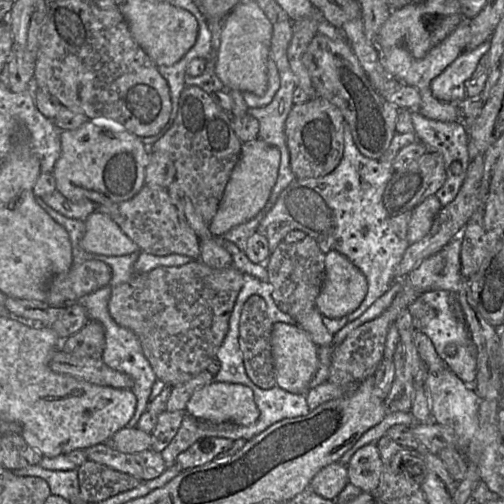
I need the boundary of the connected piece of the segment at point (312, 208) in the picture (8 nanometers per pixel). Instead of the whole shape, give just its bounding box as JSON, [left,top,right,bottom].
[256,123,418,323]

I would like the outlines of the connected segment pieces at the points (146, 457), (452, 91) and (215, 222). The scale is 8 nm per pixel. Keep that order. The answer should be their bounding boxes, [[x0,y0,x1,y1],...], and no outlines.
[[84,443,168,481],[431,39,490,104],[209,138,280,237]]

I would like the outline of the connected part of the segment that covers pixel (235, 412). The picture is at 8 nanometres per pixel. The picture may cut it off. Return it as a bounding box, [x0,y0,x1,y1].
[185,381,259,426]

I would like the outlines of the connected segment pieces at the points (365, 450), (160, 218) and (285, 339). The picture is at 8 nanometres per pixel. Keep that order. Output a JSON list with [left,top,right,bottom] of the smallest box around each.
[[346,443,383,493],[97,185,199,259],[271,323,319,395]]

